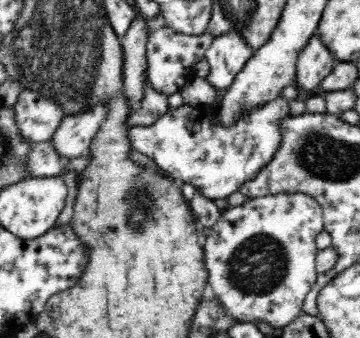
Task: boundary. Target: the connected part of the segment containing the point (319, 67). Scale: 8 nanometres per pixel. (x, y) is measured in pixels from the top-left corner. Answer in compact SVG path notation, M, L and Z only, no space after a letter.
M316 34L308 40L307 44L298 55L293 82L298 87L300 98L319 95L320 82L332 73L338 63L325 50Z

